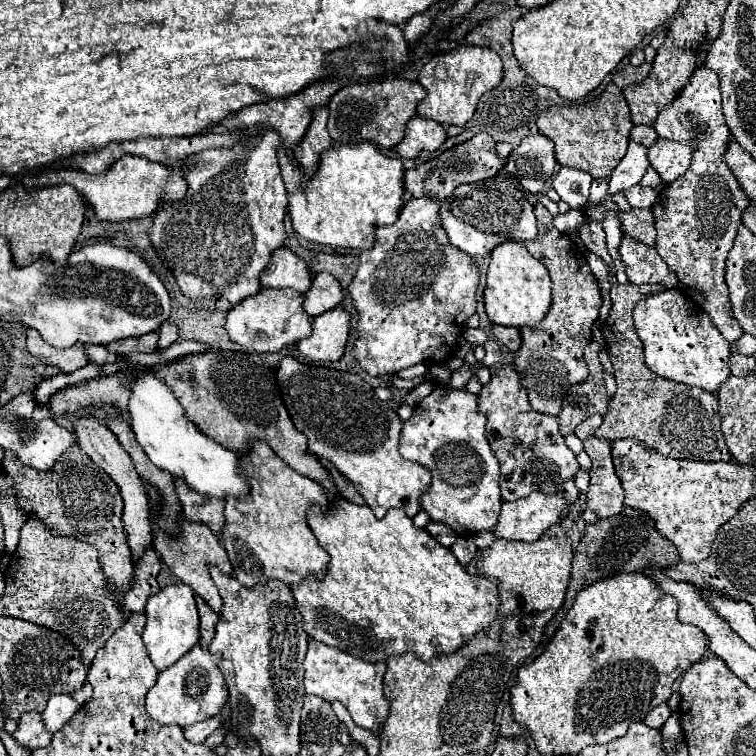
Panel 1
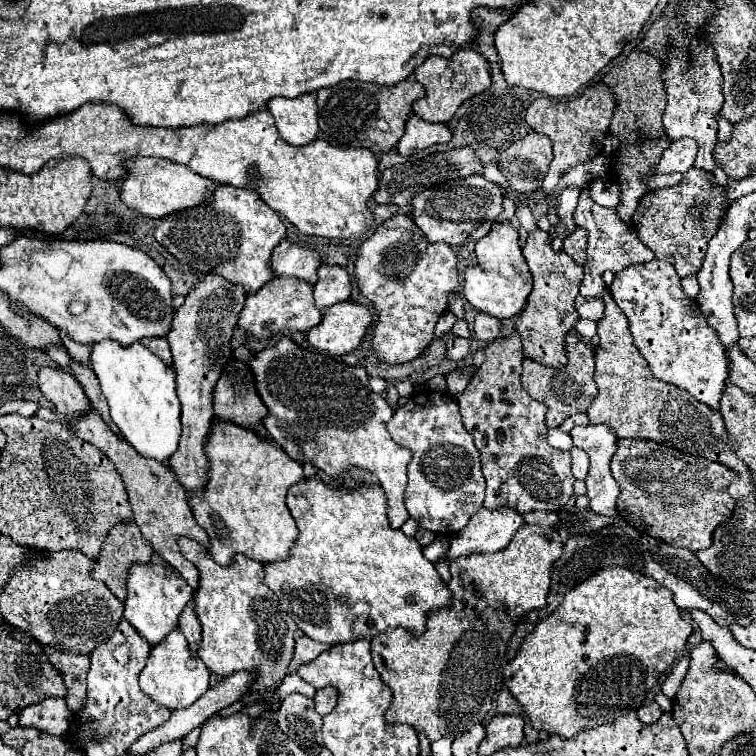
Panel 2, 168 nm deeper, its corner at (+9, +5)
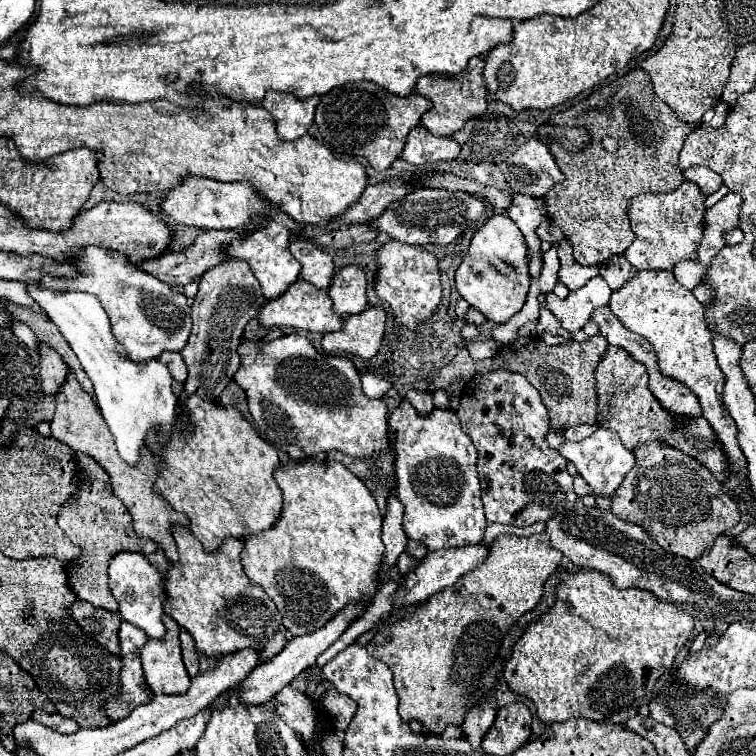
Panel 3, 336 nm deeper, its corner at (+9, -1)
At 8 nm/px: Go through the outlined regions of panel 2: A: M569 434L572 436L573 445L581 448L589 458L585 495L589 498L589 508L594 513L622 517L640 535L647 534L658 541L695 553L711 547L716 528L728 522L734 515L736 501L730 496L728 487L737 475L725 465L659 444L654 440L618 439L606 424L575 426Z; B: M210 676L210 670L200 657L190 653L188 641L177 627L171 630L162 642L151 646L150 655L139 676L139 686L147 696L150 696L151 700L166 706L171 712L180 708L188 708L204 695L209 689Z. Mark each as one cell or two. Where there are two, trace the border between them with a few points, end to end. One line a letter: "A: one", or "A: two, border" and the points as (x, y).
A: two, border (618, 439), (615, 453), (610, 460), (611, 476), (618, 487), (615, 502), (617, 515)
B: one

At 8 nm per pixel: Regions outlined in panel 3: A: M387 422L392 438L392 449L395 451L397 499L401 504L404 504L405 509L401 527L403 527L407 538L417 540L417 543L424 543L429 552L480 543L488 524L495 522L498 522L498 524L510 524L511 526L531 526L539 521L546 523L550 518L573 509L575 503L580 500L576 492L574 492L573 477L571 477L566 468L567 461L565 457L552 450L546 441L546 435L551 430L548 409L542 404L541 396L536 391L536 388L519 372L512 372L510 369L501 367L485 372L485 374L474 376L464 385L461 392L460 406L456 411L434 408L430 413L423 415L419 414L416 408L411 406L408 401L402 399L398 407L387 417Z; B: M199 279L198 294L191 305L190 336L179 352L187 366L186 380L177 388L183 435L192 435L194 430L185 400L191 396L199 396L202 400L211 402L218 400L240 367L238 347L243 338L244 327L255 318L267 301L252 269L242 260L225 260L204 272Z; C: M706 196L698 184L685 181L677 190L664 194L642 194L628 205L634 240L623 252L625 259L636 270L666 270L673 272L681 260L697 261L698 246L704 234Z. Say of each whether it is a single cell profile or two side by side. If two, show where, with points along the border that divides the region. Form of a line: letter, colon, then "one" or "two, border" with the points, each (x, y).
A: two, border (455, 411), (461, 429), (471, 439), (477, 452), (475, 468), (484, 517), (488, 523)
B: one
C: one

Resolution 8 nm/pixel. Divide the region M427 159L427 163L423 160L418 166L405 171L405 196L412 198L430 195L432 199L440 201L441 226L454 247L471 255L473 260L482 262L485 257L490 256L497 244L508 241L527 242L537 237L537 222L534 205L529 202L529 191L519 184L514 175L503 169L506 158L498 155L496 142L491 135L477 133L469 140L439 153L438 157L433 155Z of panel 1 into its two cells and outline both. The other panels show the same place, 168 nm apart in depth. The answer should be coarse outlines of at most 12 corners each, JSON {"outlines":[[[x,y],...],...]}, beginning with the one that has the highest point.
{"outlines":[[[484,132],[405,171],[405,196],[441,202],[504,168]],[[502,169],[441,201],[454,247],[482,262],[537,237],[529,191]]]}

